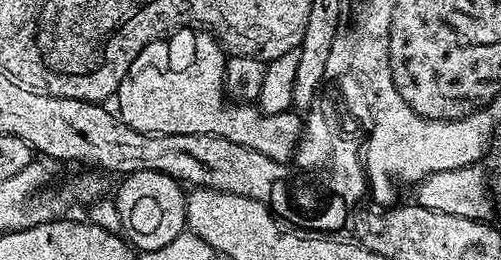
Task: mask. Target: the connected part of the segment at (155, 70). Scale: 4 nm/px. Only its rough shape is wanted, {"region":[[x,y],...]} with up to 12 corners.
{"region":[[218,38],[151,42],[119,85],[146,134],[212,134],[287,164],[305,134],[290,109],[229,100]]}

